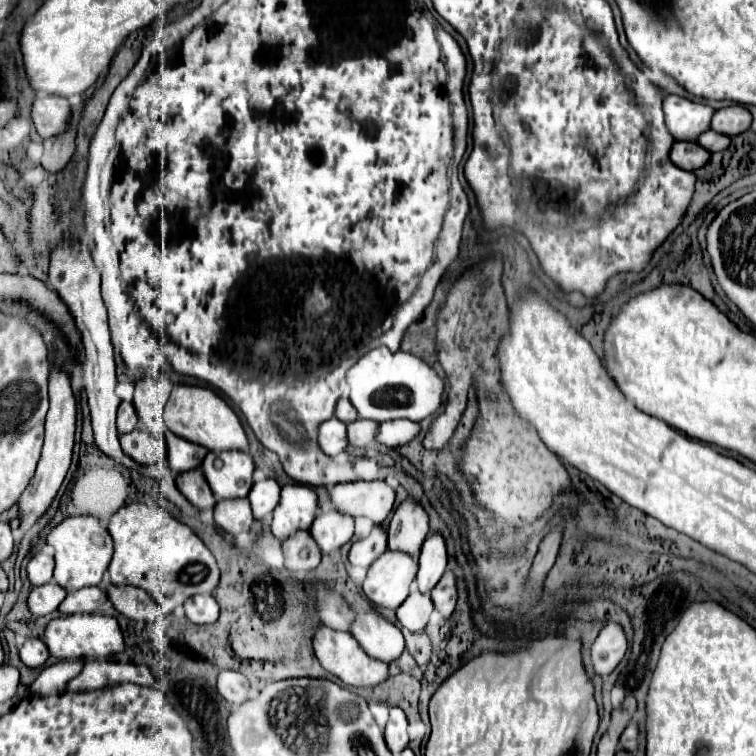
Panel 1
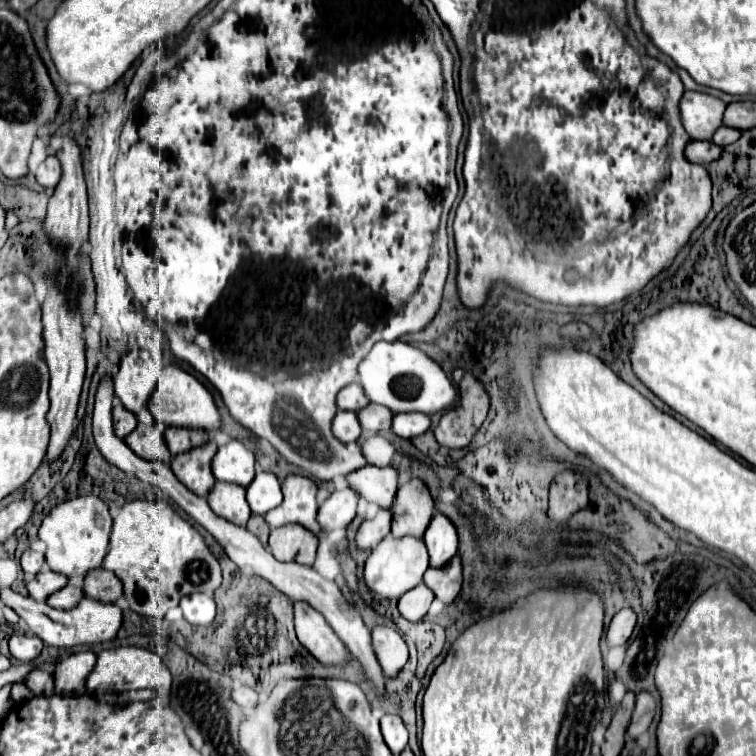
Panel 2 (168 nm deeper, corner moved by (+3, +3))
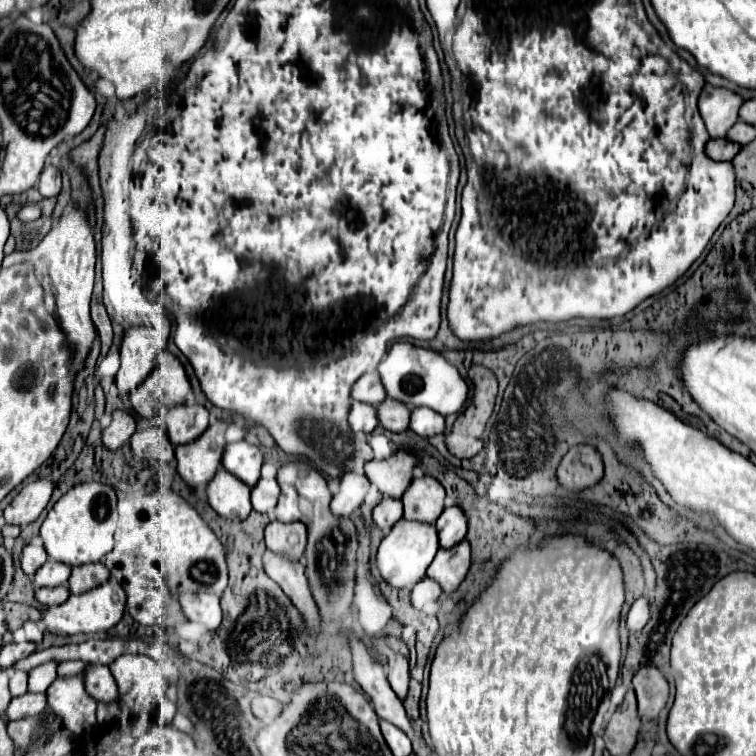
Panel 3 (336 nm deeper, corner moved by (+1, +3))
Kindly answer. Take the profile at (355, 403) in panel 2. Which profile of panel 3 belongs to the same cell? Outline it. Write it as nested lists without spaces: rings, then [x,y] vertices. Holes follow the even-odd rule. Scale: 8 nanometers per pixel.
[[[370,371],[364,373],[352,387],[352,399],[364,401],[370,405],[380,405],[386,399],[386,391],[382,389],[382,383],[378,381],[378,373]]]

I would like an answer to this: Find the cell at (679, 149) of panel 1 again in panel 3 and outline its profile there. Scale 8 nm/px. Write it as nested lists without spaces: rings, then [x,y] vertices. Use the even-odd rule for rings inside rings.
[[[710,139],[706,145],[706,155],[714,161],[732,161],[742,147],[726,139]]]

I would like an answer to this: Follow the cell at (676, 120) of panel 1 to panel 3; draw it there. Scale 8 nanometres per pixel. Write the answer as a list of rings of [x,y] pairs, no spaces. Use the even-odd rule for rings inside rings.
[[[704,85],[698,109],[712,139],[726,137],[728,129],[738,121],[738,109],[742,107],[742,103],[744,99],[730,89]]]

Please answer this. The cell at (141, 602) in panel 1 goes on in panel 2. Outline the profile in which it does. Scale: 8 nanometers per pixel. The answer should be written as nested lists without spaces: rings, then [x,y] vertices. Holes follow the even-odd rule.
[[[102,567],[88,573],[84,579],[84,593],[98,599],[100,603],[116,603],[124,597],[120,579]]]

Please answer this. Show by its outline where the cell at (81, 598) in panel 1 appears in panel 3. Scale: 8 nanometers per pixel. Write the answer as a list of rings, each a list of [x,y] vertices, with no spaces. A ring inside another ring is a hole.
[[[58,585],[58,587],[46,587],[46,589],[34,589],[34,597],[48,607],[60,605],[70,597],[70,591],[66,585]]]

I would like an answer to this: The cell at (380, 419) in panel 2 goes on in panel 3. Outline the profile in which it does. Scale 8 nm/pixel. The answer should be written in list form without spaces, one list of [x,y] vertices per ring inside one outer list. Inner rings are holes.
[[[384,399],[380,405],[378,405],[378,419],[380,419],[380,425],[388,431],[394,431],[394,433],[400,433],[400,431],[406,431],[408,425],[410,425],[410,409],[406,405],[402,405],[400,401],[394,401],[394,399]]]

